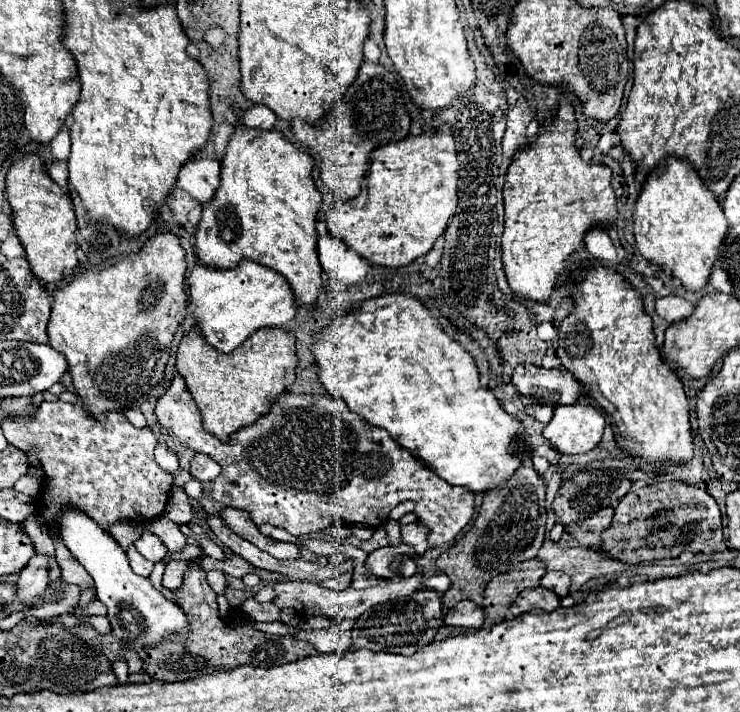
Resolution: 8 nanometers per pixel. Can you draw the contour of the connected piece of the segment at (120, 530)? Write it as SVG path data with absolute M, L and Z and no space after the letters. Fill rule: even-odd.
M129 521L113 523L113 525L107 527L107 531L111 533L111 537L113 537L123 549L127 549L131 543L135 543L135 541L143 535L143 527L133 525L133 523L129 523Z

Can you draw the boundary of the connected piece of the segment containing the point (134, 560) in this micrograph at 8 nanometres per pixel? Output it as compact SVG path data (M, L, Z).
M133 545L127 549L127 557L129 557L129 564L131 569L133 569L137 575L143 577L150 576L154 568L154 563L145 559L140 553L137 553Z

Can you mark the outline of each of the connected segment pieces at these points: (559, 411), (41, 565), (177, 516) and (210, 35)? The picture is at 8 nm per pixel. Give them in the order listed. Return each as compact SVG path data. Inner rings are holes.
M561 405L555 409L551 423L545 427L543 437L563 455L587 453L597 447L605 429L605 415L591 405Z
M35 555L27 567L19 573L19 599L29 601L35 595L41 595L49 579L49 557Z
M179 485L172 487L165 515L178 525L188 524L195 519L195 507L183 487L179 487Z
M211 27L211 29L205 33L205 41L207 41L213 49L221 47L221 45L223 45L223 39L225 39L225 33L223 33L223 29L219 29L219 27Z

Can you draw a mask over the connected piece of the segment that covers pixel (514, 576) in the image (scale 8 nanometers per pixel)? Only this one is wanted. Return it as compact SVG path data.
M529 559L529 563L525 561L519 567L507 571L507 573L501 573L495 579L491 579L487 589L485 589L483 602L485 617L493 619L493 621L503 619L505 611L513 605L517 595L525 587L537 587L541 577L545 575L545 571L547 571L545 561Z

